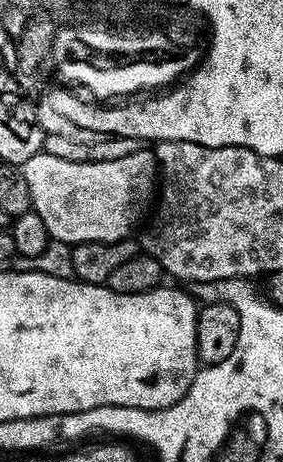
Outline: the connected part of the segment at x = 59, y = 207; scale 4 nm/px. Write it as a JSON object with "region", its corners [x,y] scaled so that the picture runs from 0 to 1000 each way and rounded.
{"region":[[[495,318],[452,340],[406,348],[261,351],[216,346],[159,327],[134,329],[71,361],[95,394],[110,450],[170,496],[180,519],[265,526],[403,526],[456,515],[488,474],[527,455],[558,392],[558,351],[541,325]]]}

